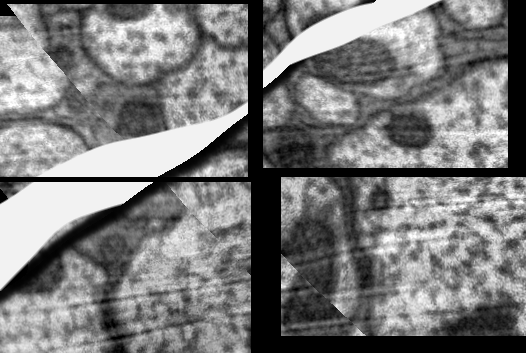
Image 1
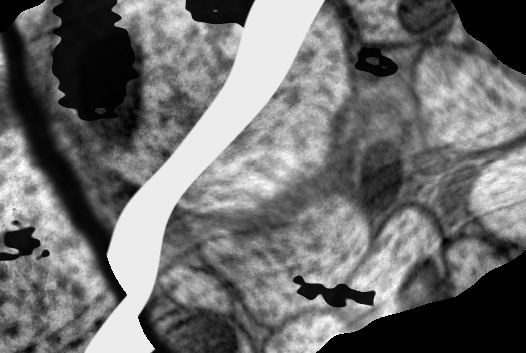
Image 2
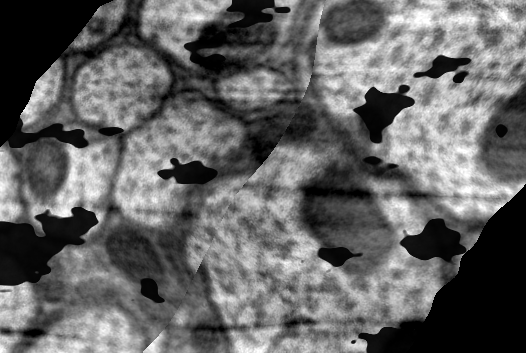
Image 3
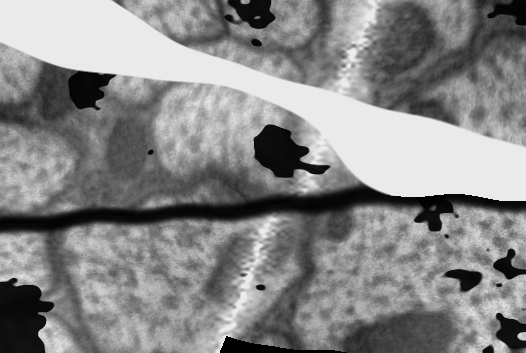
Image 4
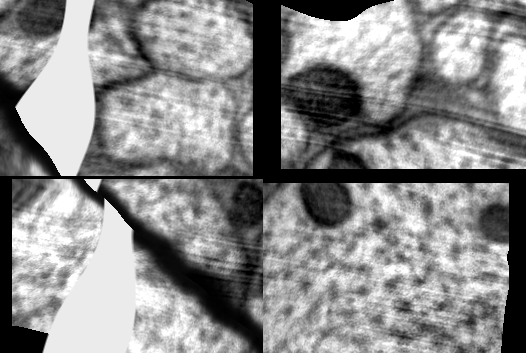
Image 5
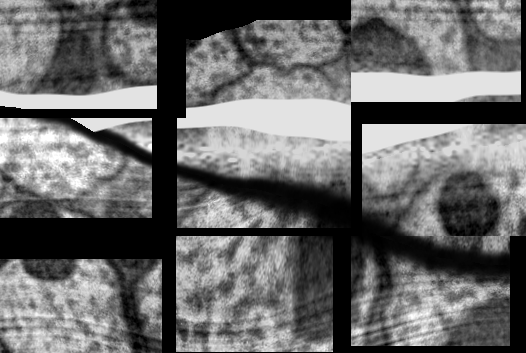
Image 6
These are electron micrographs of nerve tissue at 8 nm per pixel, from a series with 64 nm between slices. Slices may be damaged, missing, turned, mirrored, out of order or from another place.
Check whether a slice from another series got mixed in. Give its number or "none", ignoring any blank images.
none

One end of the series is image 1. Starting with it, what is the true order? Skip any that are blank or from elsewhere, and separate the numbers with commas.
1, 2, 3, 4, 5, 6

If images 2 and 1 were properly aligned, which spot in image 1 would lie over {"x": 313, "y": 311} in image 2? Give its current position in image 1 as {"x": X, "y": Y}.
{"x": 224, "y": 42}

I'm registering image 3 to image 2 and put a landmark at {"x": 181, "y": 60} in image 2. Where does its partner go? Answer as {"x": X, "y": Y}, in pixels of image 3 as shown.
{"x": 306, "y": 280}

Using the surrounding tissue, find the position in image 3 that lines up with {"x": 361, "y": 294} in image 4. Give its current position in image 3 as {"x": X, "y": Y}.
{"x": 448, "y": 139}

